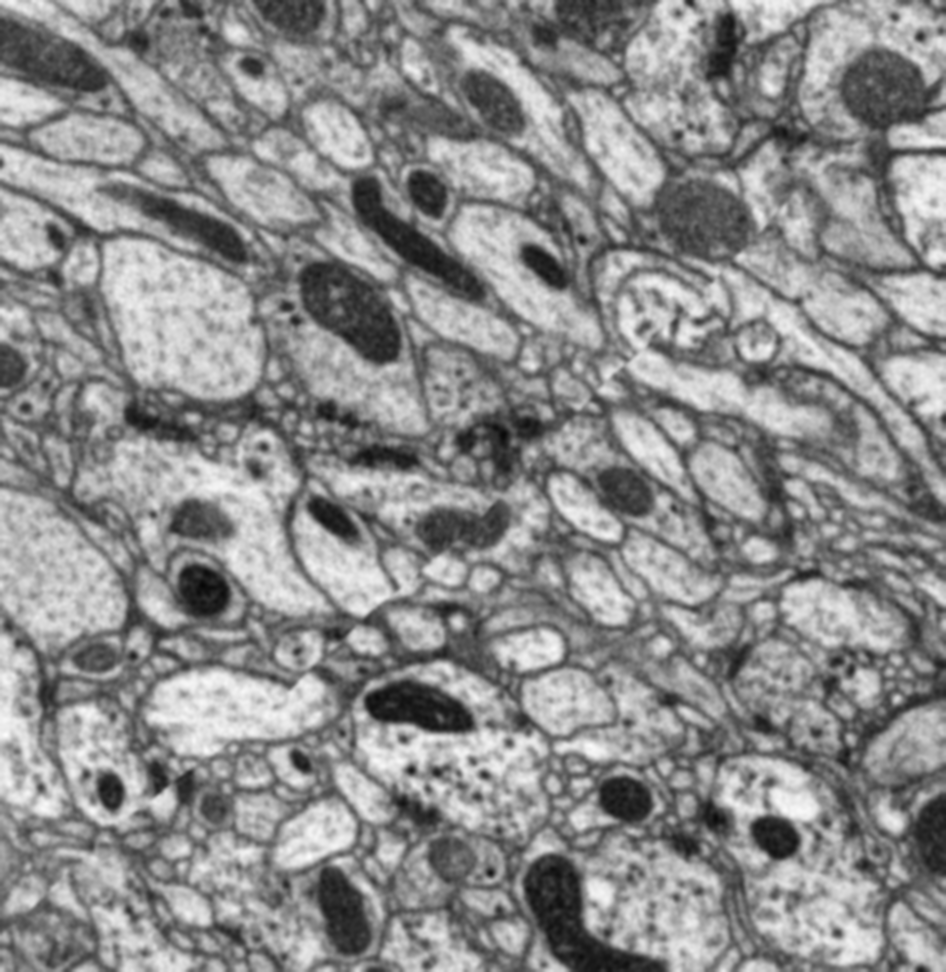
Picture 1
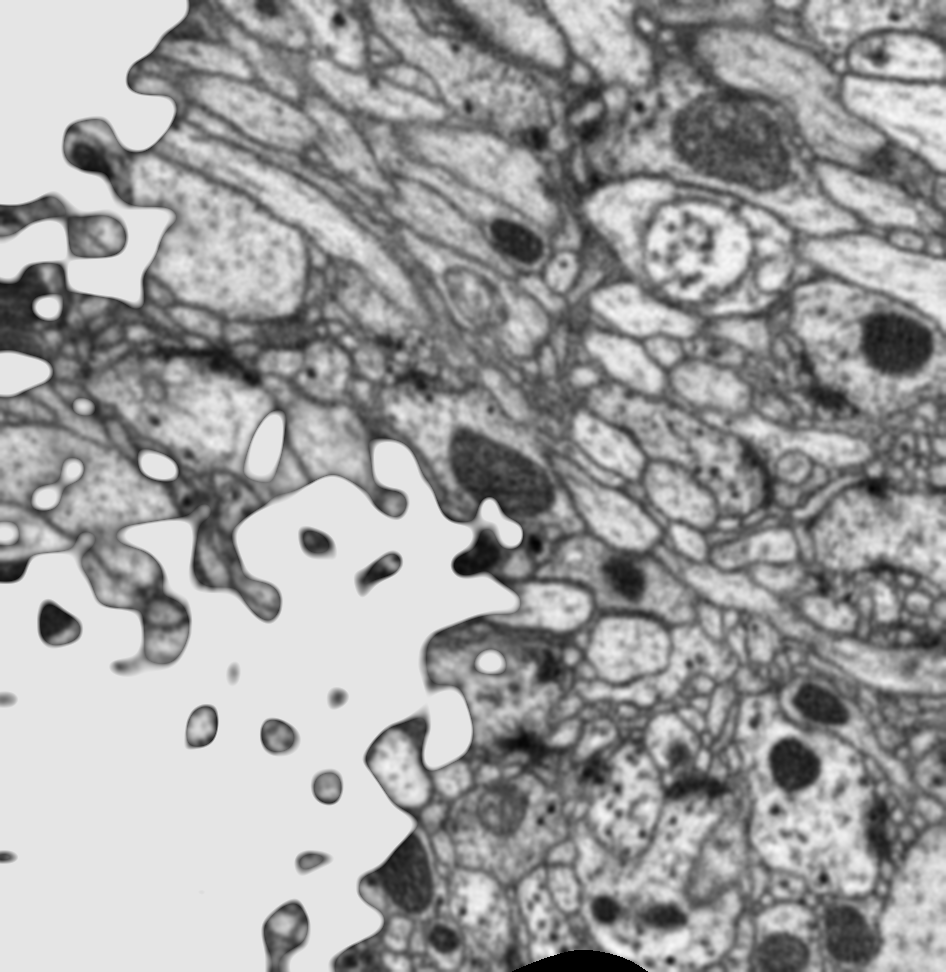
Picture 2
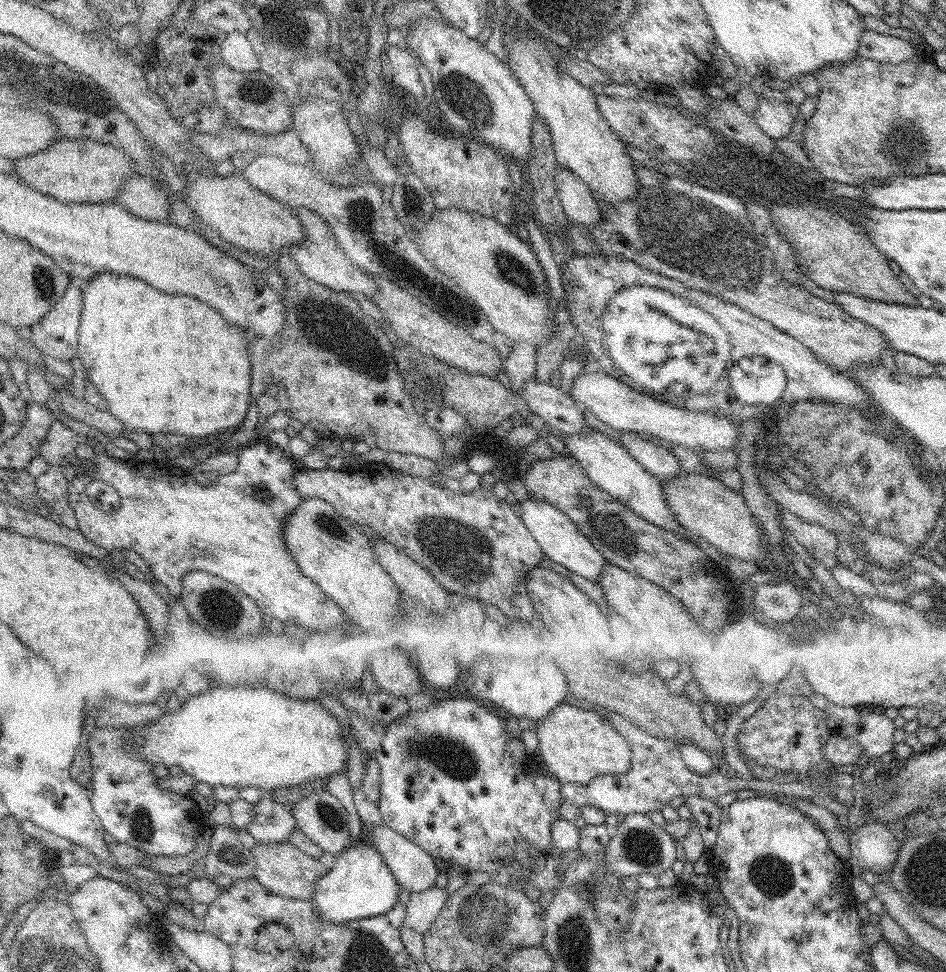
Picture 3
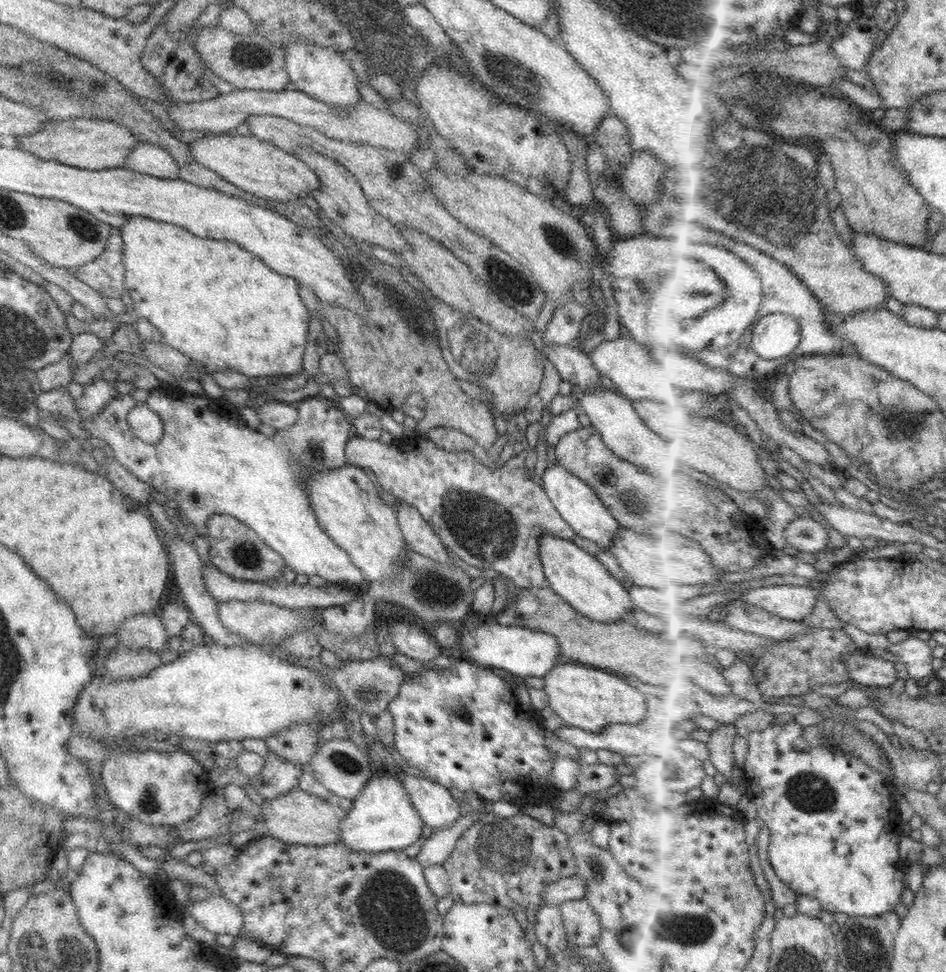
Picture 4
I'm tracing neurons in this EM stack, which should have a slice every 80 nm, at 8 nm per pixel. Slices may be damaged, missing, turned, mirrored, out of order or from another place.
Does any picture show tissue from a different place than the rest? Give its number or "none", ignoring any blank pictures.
none

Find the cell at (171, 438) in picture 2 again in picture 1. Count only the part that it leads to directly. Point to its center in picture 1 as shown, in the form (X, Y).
(157, 470)

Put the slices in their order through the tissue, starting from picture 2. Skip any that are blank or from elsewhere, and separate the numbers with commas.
2, 4, 3, 1

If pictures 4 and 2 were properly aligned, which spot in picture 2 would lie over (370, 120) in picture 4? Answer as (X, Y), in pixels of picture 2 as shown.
(386, 92)

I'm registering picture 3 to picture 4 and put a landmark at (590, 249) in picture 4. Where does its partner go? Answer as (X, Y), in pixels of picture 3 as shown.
(534, 272)

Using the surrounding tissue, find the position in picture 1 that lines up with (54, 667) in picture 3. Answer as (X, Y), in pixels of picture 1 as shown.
(35, 636)

